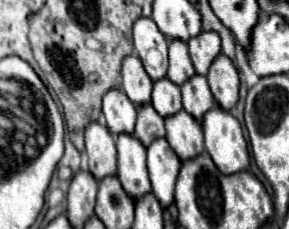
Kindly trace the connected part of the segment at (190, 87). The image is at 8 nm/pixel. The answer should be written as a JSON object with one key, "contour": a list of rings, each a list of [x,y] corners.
{"contour":[[[193,75],[187,83],[183,83],[181,93],[183,93],[183,109],[201,123],[203,115],[215,105],[207,79],[203,75]]]}

